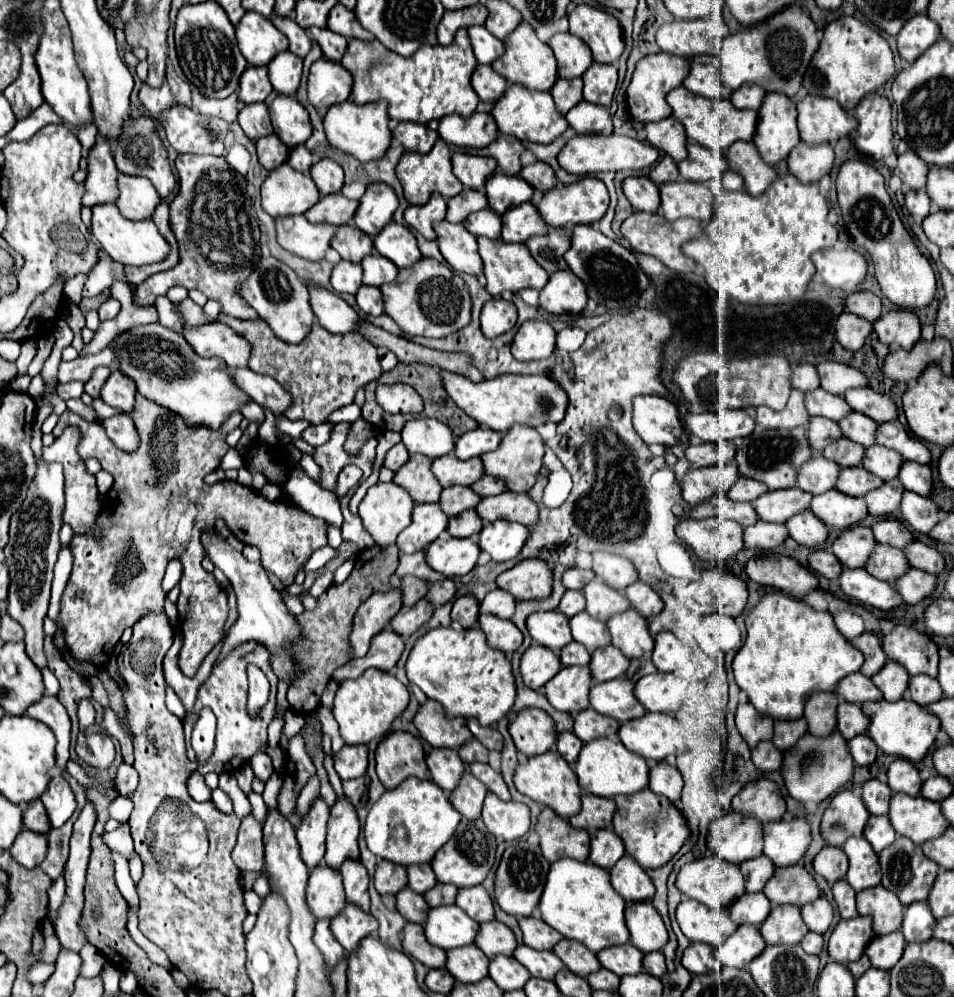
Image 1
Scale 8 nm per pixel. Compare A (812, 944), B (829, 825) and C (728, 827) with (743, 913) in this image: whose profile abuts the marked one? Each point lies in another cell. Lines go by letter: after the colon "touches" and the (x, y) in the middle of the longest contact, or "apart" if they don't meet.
A: apart
B: apart
C: apart

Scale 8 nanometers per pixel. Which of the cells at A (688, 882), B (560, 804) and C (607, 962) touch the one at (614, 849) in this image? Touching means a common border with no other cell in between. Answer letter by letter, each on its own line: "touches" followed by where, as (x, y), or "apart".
A: apart
B: apart
C: apart

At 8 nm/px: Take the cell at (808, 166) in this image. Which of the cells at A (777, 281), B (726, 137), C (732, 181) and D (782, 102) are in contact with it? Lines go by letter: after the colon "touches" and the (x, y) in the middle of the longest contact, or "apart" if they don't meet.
A: touches (800, 180)
B: apart
C: apart
D: touches (792, 150)

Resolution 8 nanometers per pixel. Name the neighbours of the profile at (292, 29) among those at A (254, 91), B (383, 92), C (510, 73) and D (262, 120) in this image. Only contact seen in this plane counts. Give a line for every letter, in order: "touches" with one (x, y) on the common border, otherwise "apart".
A: apart
B: apart
C: apart
D: apart

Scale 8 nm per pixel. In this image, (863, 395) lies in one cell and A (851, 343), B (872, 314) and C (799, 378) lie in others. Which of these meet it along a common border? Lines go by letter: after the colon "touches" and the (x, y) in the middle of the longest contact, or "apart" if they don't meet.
A: apart
B: apart
C: apart

